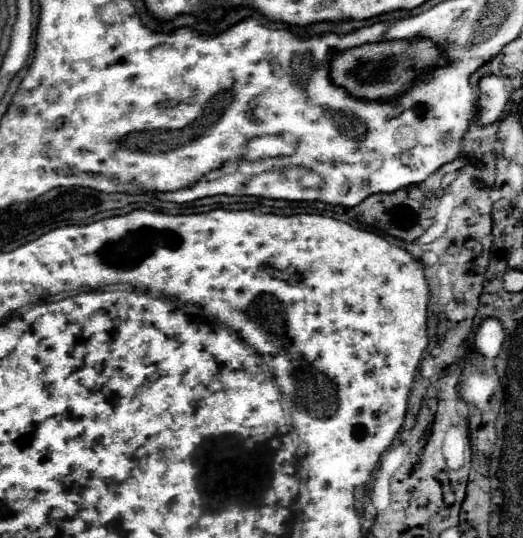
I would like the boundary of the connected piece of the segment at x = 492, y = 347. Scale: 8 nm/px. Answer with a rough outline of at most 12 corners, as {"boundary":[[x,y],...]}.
{"boundary":[[486,320],[476,332],[476,350],[496,358],[504,342],[502,324]]}

